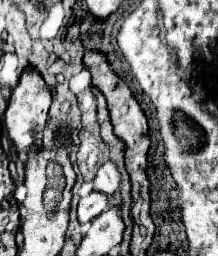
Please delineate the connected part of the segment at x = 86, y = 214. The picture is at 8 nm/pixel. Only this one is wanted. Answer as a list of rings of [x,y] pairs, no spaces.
[[[91,191],[87,197],[81,197],[79,209],[77,209],[77,217],[79,217],[81,223],[89,223],[101,211],[105,211],[107,205],[109,205],[109,197],[103,197],[103,193]]]

